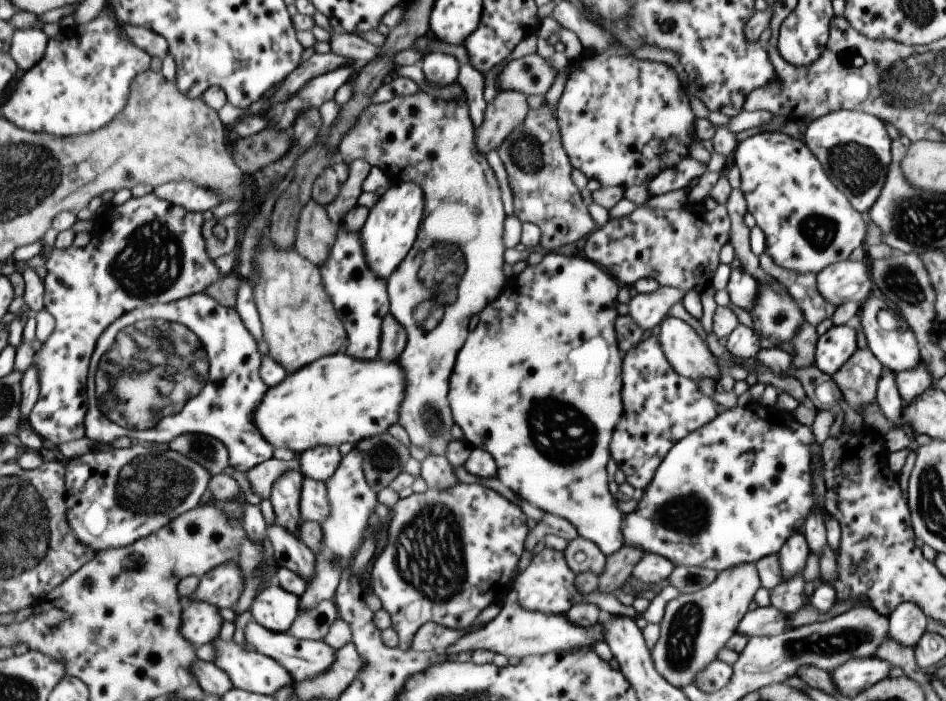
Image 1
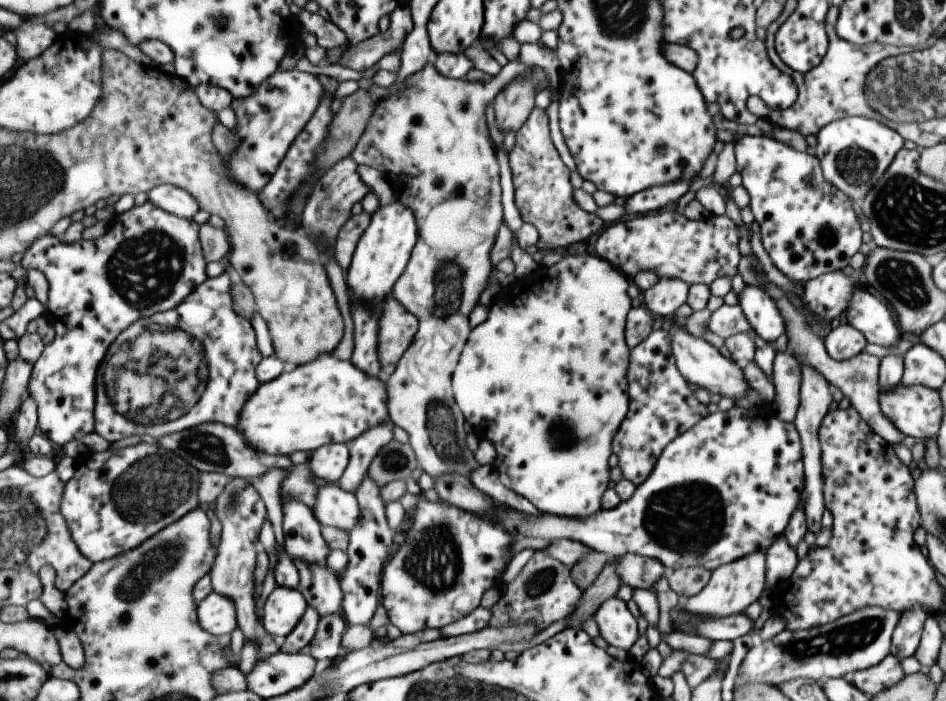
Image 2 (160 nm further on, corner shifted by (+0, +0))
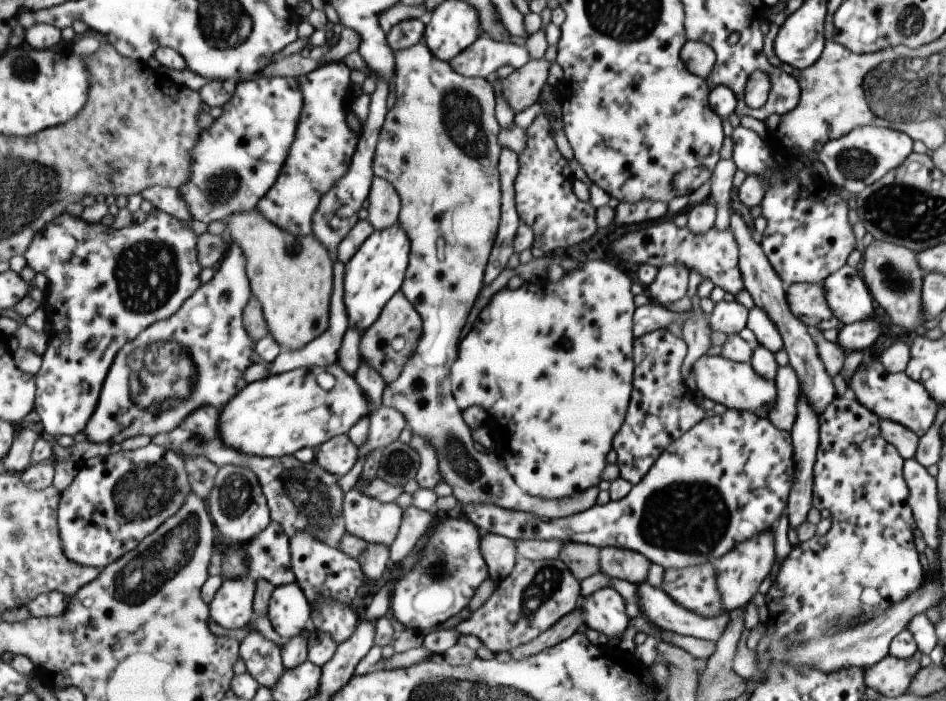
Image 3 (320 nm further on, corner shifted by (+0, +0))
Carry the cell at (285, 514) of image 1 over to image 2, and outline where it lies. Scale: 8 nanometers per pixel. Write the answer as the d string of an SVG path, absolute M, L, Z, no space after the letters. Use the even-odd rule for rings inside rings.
M285 498L282 505L286 550L293 560L305 560L329 570L327 558L333 549L323 538L322 524L314 512L297 498Z

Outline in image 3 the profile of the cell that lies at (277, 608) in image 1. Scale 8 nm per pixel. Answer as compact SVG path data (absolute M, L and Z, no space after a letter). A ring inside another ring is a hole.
M299 583L279 586L272 594L268 617L281 638L292 640L305 631L312 619L312 603Z

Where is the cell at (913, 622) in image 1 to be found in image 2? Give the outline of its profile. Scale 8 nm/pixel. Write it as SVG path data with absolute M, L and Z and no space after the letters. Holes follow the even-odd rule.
M911 607L900 612L890 639L889 653L898 661L911 657L920 642L923 622L928 613L919 607Z

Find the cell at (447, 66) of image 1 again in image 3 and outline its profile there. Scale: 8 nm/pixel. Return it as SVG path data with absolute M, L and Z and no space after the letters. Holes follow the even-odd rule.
M483 34L468 50L453 58L449 66L465 77L489 78L503 66L519 69L526 66L530 60L525 45L503 43Z

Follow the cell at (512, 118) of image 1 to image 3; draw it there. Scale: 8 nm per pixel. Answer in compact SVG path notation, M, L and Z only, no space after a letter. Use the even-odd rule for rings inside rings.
M547 58L531 59L526 66L516 69L507 78L501 78L498 73L493 72L485 80L489 83L493 79L499 81L502 98L517 114L533 106L541 98L543 86L547 84L547 78L549 78L549 68L553 66L551 63Z

